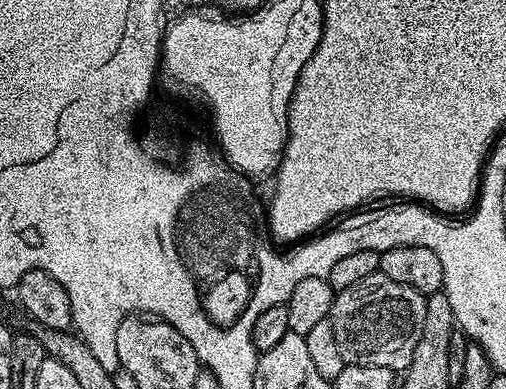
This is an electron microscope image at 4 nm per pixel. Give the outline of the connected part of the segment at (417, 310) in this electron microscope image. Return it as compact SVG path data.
M379 272L352 284L352 288L337 291L329 320L346 365L386 366L402 372L412 364L412 352L416 352L416 344L420 344L425 311L425 294L404 284L396 284L396 280L388 280L388 276Z

